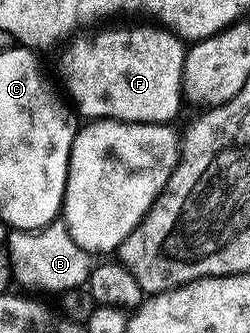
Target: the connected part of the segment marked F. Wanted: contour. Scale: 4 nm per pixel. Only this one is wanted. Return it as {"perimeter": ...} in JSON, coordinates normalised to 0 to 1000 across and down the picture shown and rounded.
{"perimeter":[[[456,87],[372,123],[312,123],[240,183],[240,231],[288,288],[284,312],[320,324],[336,357],[444,357],[492,369],[620,375],[672,369],[728,318],[728,213],[744,135],[684,93],[624,87]]]}

